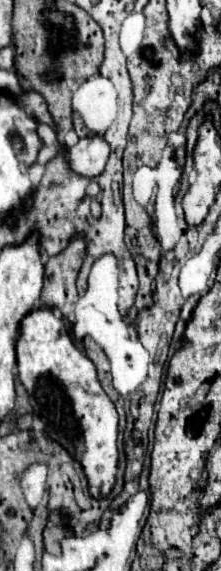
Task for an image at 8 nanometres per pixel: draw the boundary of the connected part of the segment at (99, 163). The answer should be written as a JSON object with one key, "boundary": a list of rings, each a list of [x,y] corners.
{"boundary":[[[101,136],[81,138],[73,148],[69,148],[69,164],[81,176],[99,176],[105,170],[107,158],[111,154],[109,144]]]}

